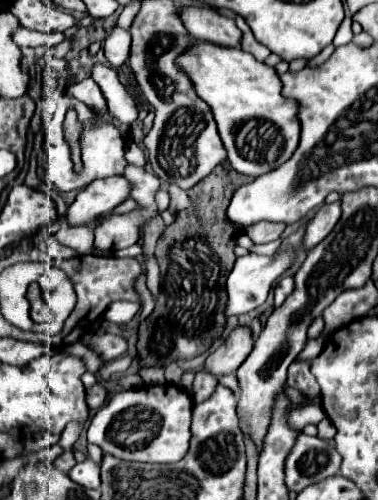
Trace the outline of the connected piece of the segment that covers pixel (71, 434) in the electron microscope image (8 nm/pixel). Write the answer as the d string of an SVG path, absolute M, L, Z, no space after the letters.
M73 421L73 423L69 423L65 429L63 429L63 433L61 433L61 439L59 439L59 445L63 445L65 449L71 449L73 447L73 443L79 439L79 433L81 433L81 423L77 423L77 421Z

